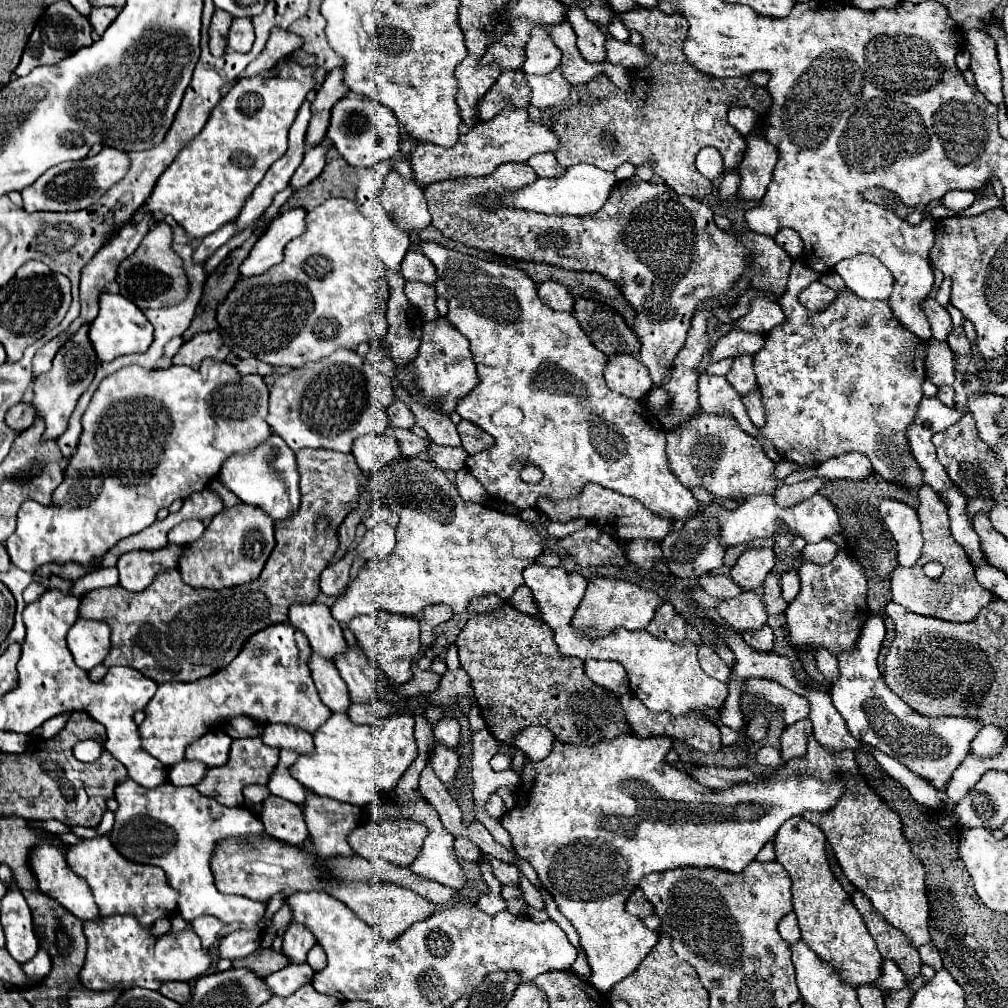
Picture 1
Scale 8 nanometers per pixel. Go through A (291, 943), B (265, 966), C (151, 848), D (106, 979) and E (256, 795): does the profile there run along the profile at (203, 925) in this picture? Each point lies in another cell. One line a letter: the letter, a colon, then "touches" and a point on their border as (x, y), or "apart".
A: apart
B: apart
C: touches (209, 915)
D: touches (198, 936)
E: apart

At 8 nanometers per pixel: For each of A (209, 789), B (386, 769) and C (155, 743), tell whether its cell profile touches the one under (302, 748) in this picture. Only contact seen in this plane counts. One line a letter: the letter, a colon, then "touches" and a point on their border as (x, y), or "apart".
A: touches (268, 745)
B: touches (314, 748)
C: touches (291, 725)

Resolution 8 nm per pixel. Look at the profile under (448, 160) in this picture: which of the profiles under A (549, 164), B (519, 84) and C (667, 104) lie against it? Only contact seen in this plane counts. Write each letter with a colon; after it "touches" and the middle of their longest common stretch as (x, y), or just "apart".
A: touches (539, 153)
B: touches (502, 111)
C: touches (557, 137)

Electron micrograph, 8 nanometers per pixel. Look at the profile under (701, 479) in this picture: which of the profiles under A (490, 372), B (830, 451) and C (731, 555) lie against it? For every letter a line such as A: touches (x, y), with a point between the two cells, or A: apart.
A: touches (669, 466)
B: touches (734, 418)
C: apart

